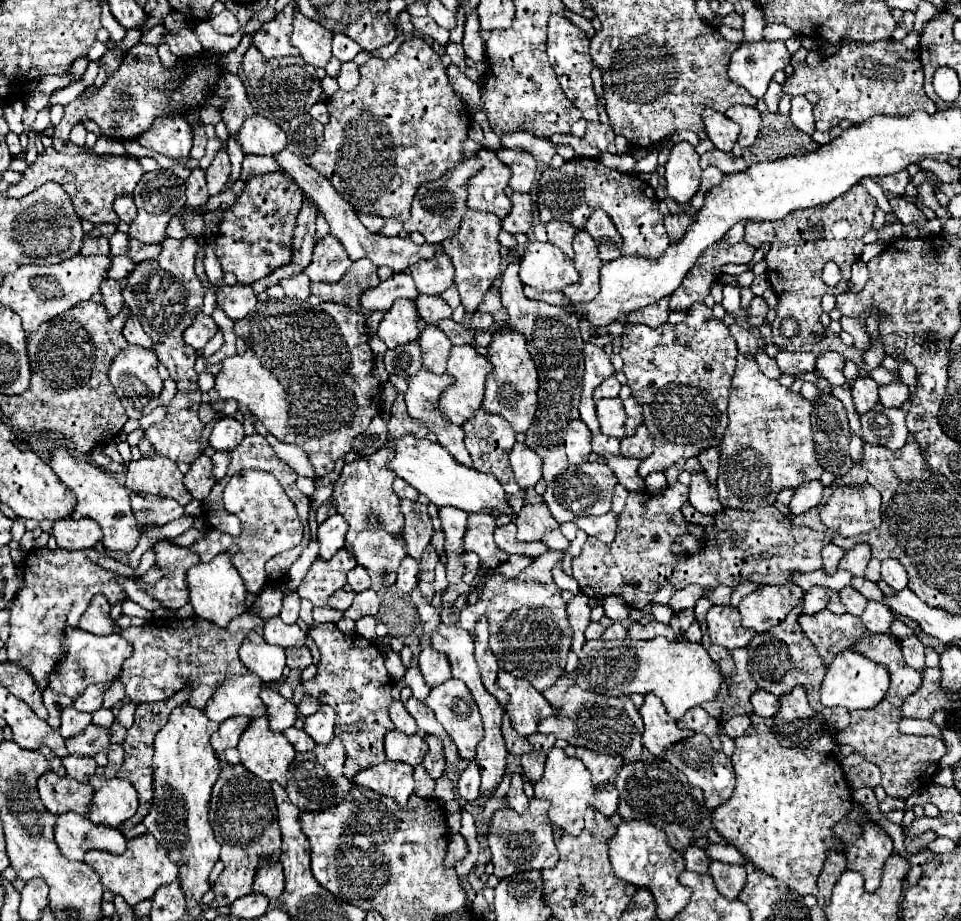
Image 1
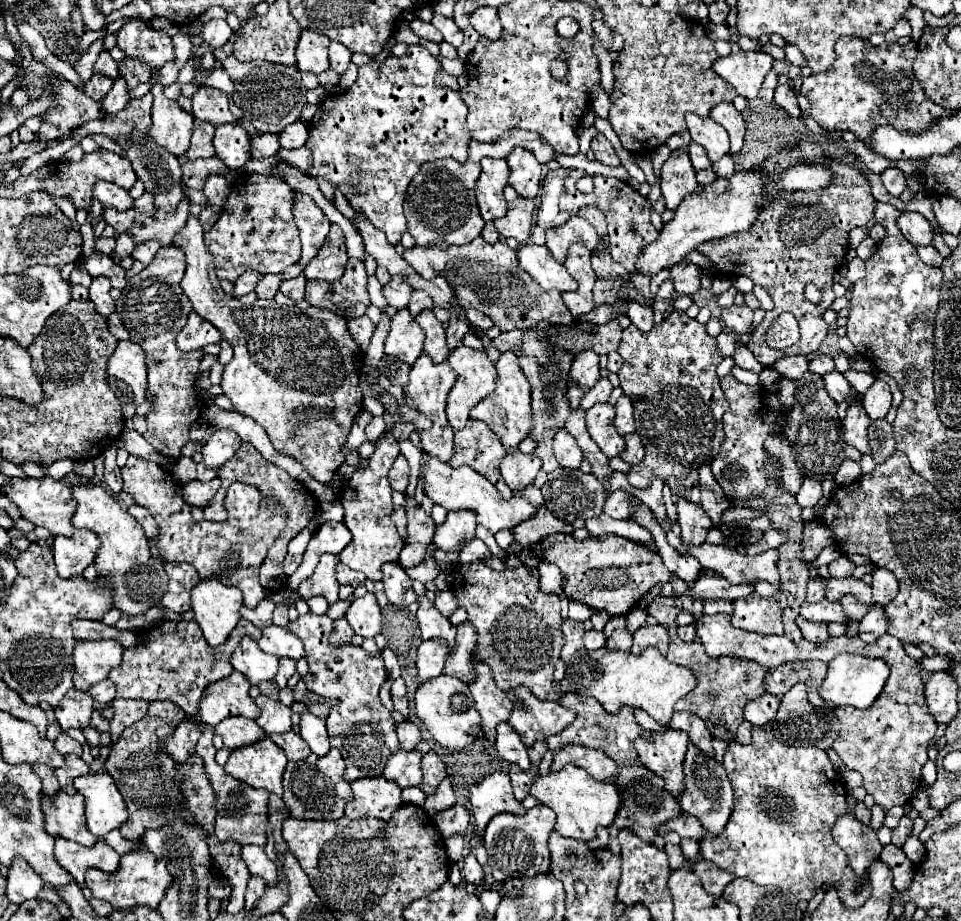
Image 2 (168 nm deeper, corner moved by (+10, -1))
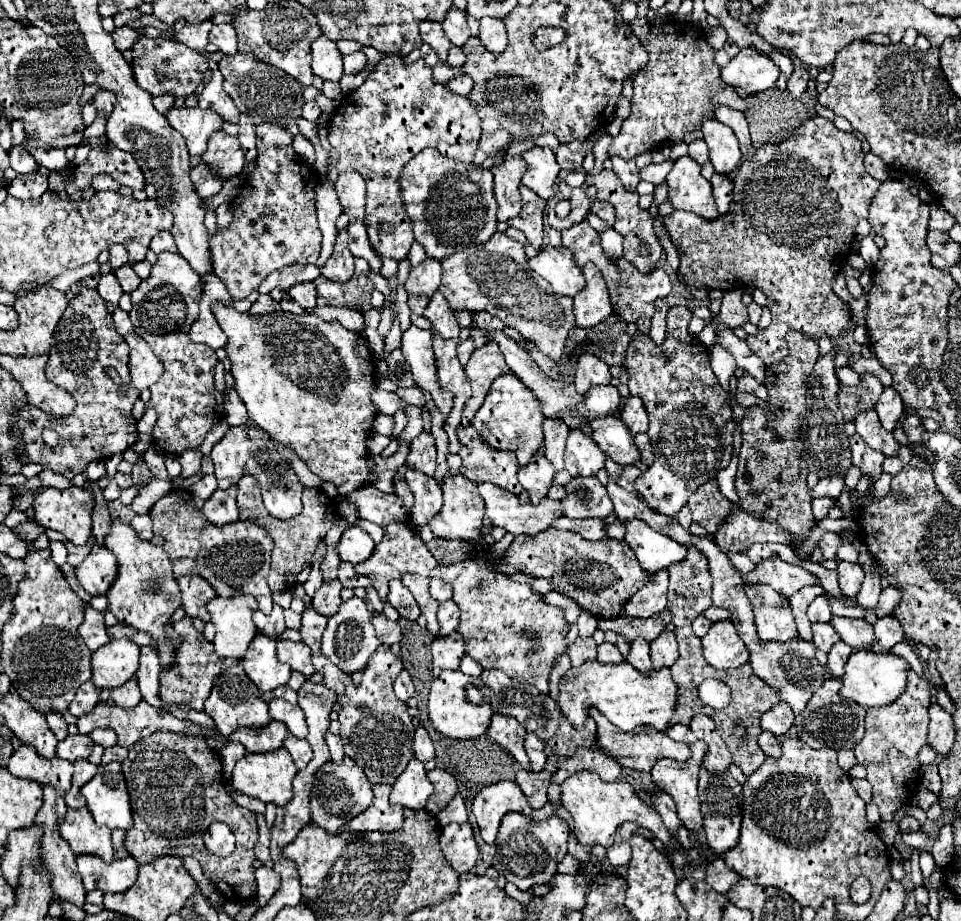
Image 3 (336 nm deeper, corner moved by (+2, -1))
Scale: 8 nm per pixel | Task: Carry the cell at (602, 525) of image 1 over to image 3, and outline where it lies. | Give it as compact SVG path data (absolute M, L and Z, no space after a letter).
M641 519L625 521L625 529L627 529L625 541L627 541L627 545L631 545L637 559L641 561L641 567L647 573L657 573L657 571L669 567L671 563L685 559L685 555L687 555L683 545L669 539L667 535L653 531Z

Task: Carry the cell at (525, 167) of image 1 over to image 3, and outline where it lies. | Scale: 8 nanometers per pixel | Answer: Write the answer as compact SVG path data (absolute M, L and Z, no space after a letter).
M533 147L523 153L523 159L527 163L527 171L521 183L529 187L533 193L537 193L541 199L553 197L555 177L559 173L553 151L547 147Z

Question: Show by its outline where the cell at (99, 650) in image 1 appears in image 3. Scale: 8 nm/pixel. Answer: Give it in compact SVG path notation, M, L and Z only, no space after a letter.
M113 639L91 653L93 685L111 689L123 685L139 667L139 647L129 639Z

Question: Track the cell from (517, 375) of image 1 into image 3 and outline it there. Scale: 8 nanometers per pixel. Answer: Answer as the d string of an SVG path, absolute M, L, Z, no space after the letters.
M505 373L493 381L485 403L473 417L471 425L481 433L481 437L485 437L485 441L489 441L489 445L493 445L495 449L513 451L519 465L527 465L531 455L535 455L543 443L543 419L545 415L541 411L541 401L527 389L525 383L521 383L519 377L515 377L515 373Z

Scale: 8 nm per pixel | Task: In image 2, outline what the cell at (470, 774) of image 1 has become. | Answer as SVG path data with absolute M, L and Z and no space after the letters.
M455 805L447 811L441 811L435 815L435 825L441 837L453 837L453 835L465 835L469 829L469 811L463 805Z

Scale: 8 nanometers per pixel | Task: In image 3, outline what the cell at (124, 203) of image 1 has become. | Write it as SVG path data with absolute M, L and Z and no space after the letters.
M101 173L101 175L97 175L97 177L93 179L91 187L93 187L95 191L119 191L121 185L119 185L115 179L111 179L109 175Z

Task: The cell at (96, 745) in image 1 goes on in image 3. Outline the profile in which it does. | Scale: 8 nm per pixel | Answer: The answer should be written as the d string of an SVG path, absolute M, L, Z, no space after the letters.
M67 735L57 745L57 757L67 761L75 761L77 757L87 759L91 749L93 749L93 741L89 735Z

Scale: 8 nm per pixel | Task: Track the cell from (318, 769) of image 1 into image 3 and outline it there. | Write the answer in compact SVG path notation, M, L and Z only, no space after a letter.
M345 755L343 763L337 765L329 761L315 773L315 783L311 789L311 821L327 829L329 833L337 833L345 825L345 821L351 821L355 815L365 811L371 801L371 783L367 781L365 773L361 773L361 767L357 767L357 763Z

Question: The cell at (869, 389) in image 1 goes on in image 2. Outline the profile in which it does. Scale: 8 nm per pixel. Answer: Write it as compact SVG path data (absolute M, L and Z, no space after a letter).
M855 403L851 409L847 409L847 417L843 421L845 429L845 443L855 447L859 453L871 453L871 445L867 439L867 427L871 425L871 419L867 417L863 405Z

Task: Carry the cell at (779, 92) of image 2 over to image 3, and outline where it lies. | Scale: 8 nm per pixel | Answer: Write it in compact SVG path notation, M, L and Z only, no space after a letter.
M793 61L793 65L795 65L795 71L793 71L793 75L787 79L787 91L789 91L789 95L793 95L793 97L799 99L799 97L807 91L809 75L807 75L807 71L803 69L801 61Z

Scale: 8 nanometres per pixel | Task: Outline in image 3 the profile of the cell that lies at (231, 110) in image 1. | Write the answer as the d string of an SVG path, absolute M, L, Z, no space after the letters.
M213 71L211 81L201 91L199 107L219 113L229 123L237 123L239 121L239 111L233 105L233 99L223 91L223 77L221 77L219 71Z

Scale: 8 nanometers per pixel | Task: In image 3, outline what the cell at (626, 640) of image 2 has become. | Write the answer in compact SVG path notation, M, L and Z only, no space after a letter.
M637 637L633 643L631 643L631 649L629 649L629 655L627 655L627 663L631 663L635 669L647 673L649 669L653 669L651 665L651 659L649 659L649 643L641 637Z

